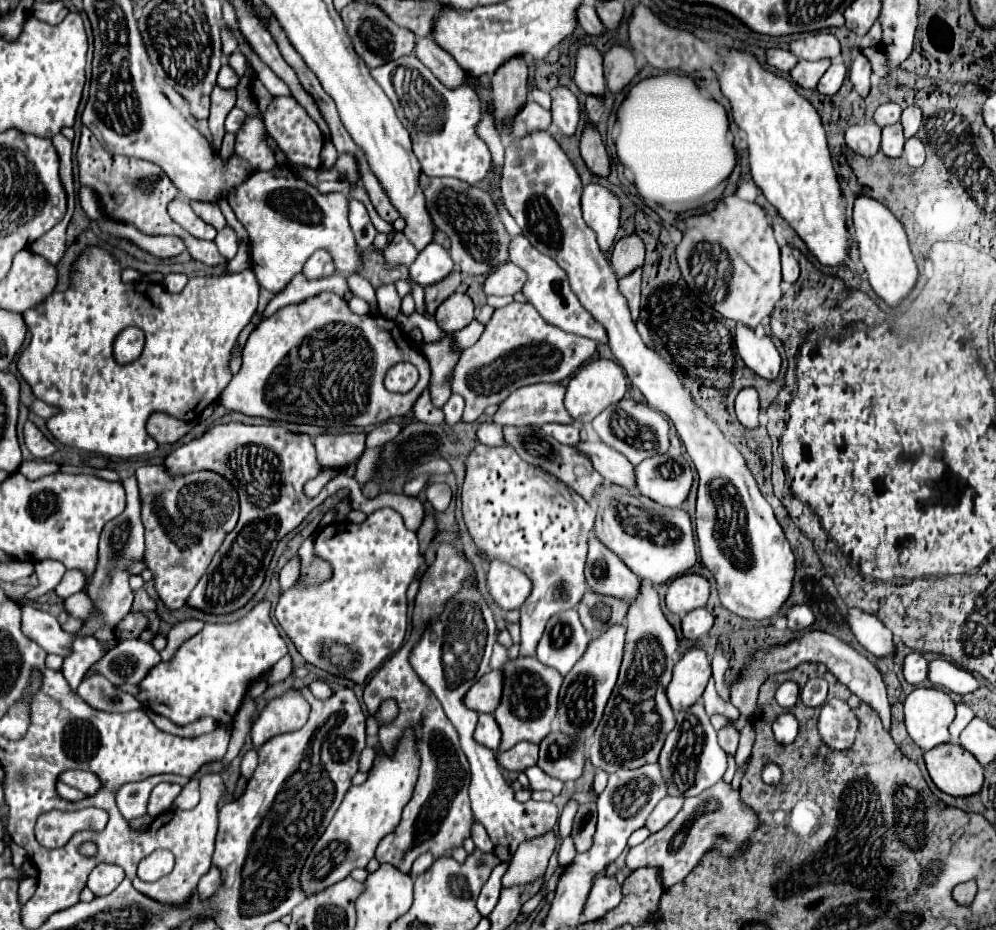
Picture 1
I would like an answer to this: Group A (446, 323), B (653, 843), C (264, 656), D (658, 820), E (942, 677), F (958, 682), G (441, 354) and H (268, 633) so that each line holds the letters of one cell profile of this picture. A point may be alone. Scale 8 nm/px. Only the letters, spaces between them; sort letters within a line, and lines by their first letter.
A
B
C H
D
E F
G

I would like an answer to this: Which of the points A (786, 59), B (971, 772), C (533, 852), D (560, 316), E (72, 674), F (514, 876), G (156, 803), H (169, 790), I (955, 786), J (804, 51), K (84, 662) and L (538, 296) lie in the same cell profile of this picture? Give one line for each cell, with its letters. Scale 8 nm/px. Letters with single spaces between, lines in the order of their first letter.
A
B I
C F
D L
E K
G H
J

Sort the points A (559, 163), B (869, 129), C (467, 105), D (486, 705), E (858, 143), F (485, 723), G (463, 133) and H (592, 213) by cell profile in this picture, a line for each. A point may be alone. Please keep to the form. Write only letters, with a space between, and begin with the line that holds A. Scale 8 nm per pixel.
A
B E
C G
D
F
H

